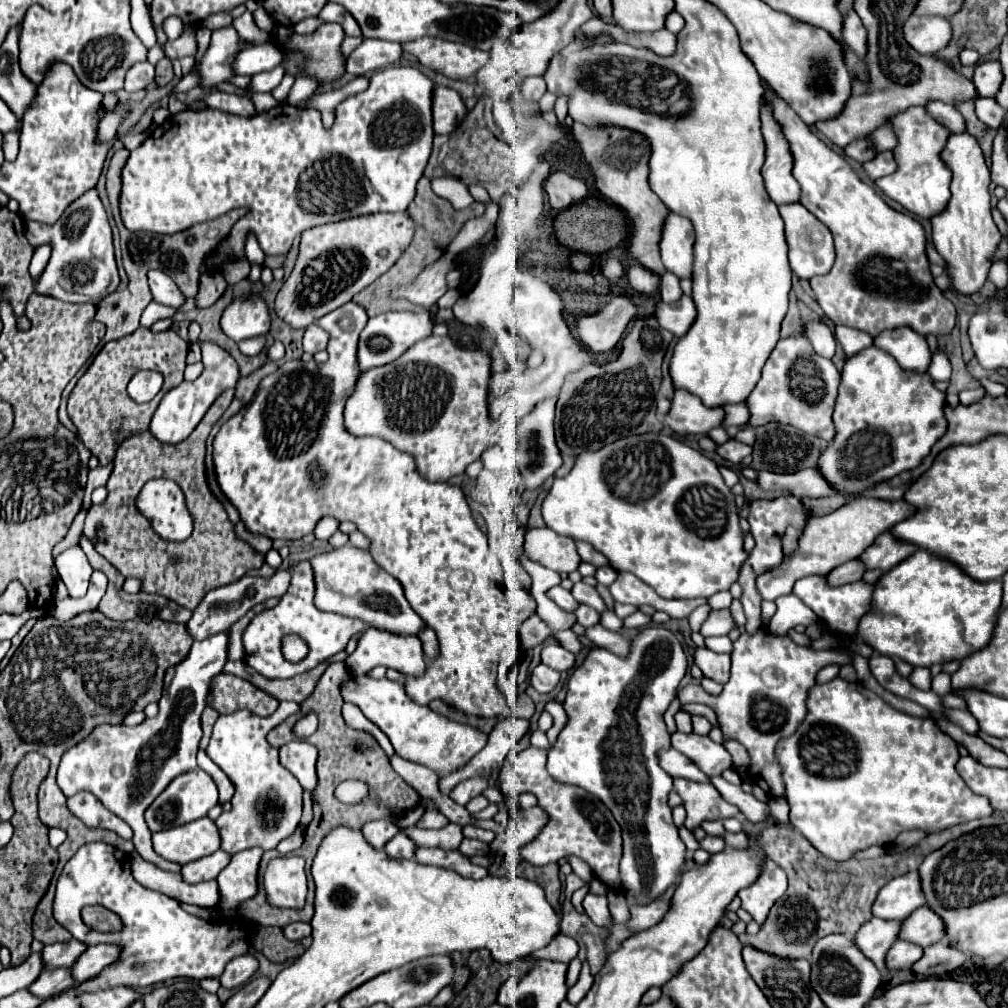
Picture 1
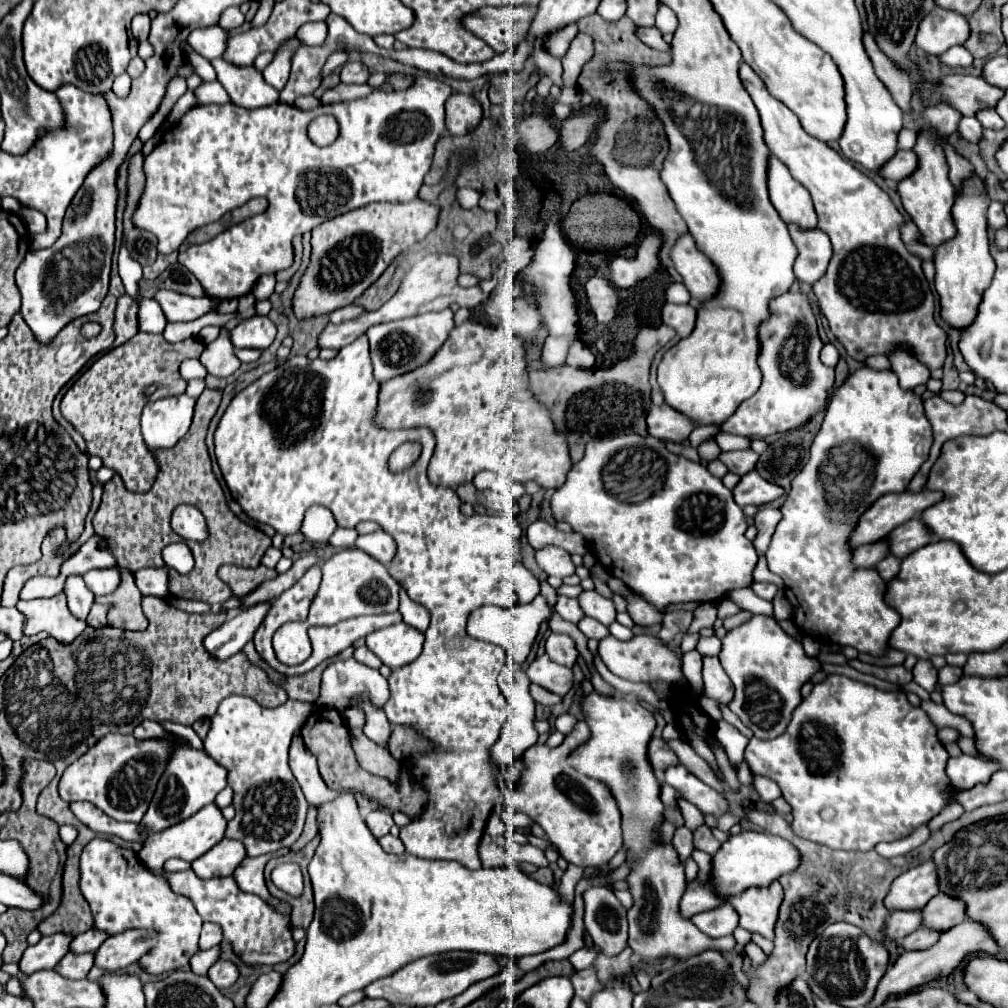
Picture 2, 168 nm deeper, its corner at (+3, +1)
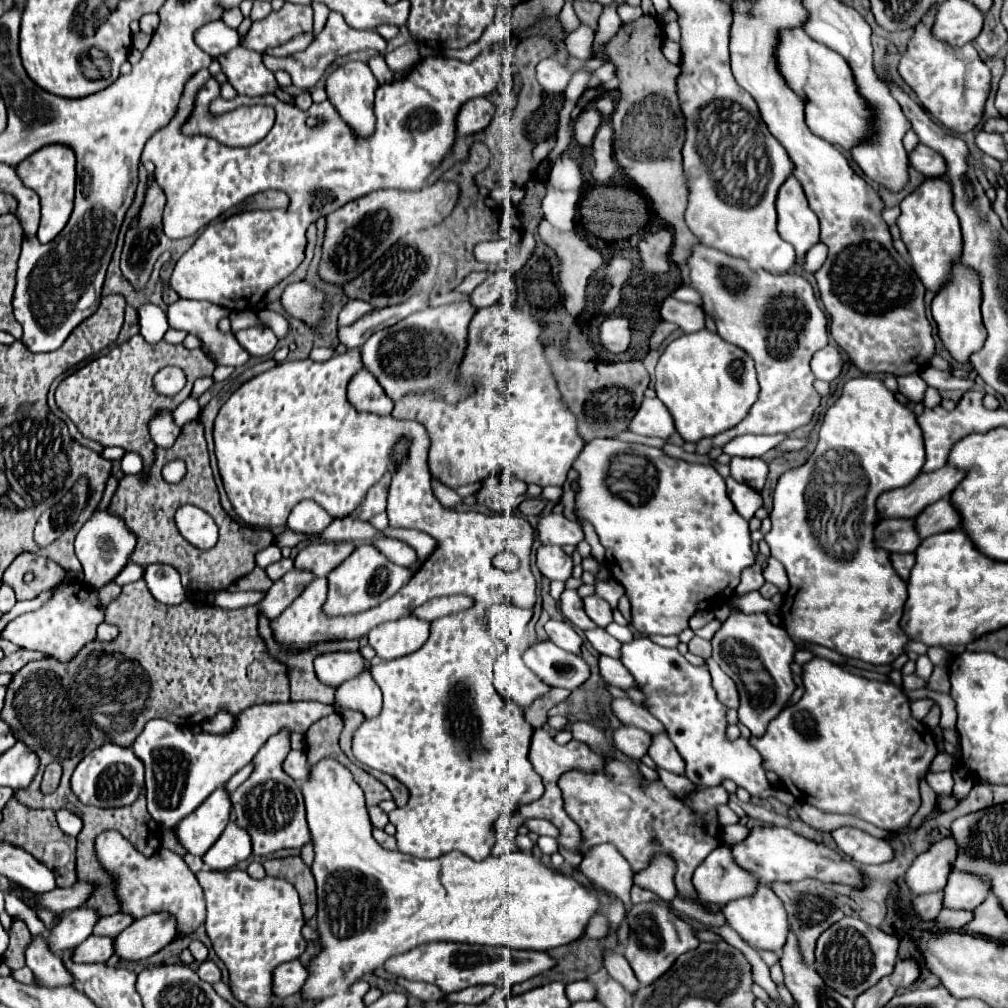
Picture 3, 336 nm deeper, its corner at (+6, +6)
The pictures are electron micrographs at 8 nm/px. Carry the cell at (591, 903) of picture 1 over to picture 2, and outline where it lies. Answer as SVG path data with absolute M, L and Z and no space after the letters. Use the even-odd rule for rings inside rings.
M590 888L584 892L584 924L594 944L614 956L626 948L628 924L626 908L616 900L610 888Z

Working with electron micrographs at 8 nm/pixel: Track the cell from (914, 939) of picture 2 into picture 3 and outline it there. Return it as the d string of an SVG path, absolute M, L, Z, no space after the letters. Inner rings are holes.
M943 909L939 913L939 917L935 919L935 929L937 931L953 931L953 929L957 929L959 931L971 919L973 919L973 911L965 911L965 909Z

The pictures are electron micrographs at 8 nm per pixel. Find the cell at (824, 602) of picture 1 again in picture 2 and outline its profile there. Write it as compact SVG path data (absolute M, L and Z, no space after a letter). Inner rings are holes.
M862 366L848 374L848 378L832 390L832 400L822 428L810 448L810 460L792 480L792 488L780 508L782 520L778 522L766 552L768 568L784 580L786 592L794 594L798 600L798 604L794 604L792 620L802 632L812 636L828 636L832 643L854 646L858 652L868 652L874 656L884 654L884 648L888 648L888 638L898 626L900 616L896 610L886 606L886 582L878 576L878 572L874 568L856 570L852 566L852 552L846 546L846 538L856 526L860 514L872 506L872 502L876 502L882 494L906 490L910 478L928 458L930 446L932 426L926 420L922 396L914 394L914 390L902 390L890 368L874 370L870 366Z

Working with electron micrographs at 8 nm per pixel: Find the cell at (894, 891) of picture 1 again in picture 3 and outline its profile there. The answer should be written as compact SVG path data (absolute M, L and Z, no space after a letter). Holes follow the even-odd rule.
M953 835L943 837L941 841L931 845L929 851L921 853L905 875L905 881L913 891L913 895L943 889L945 881L949 879L949 873L953 871L953 861L957 853L959 845L957 841L953 841Z

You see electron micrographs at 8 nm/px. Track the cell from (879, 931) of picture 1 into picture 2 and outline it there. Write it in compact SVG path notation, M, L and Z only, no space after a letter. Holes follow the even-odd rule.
M896 910L888 916L886 920L886 926L884 926L884 936L888 940L900 940L908 934L912 934L914 930L918 930L922 926L922 916L918 910L914 912L902 912L902 910Z

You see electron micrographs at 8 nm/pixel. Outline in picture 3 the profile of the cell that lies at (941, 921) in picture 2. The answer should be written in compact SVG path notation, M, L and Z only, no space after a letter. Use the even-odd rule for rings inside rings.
M953 871L945 887L945 907L949 909L975 909L989 897L989 881L973 877L973 873Z

